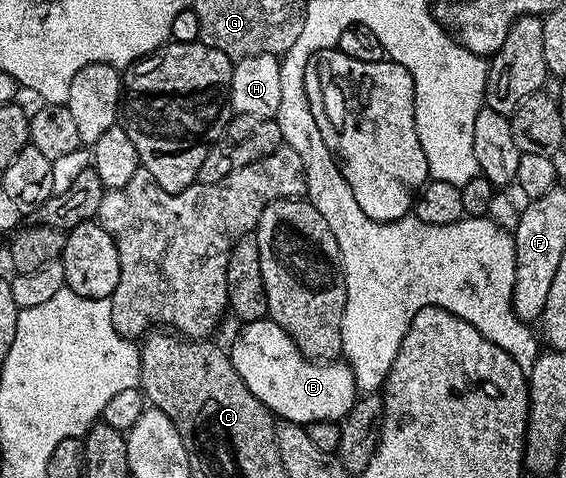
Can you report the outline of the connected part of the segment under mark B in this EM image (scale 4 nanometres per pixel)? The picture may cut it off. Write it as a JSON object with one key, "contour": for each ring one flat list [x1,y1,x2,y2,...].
{"contour":[[266,316,254,322,244,323,240,327,237,339,233,342,233,347,228,347,227,353,235,372,239,374,239,380,247,384,251,396,259,400,269,413,280,419,281,422,295,422,299,426,308,428,313,422,335,422,340,423,353,407,353,403,359,397,352,376,352,370,344,360,314,360,303,356,291,336,279,328,272,318]]}

